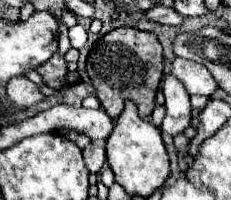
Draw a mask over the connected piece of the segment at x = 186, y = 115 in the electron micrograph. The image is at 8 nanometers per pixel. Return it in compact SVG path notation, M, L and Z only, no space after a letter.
M167 76L163 80L161 88L163 88L163 94L165 94L165 108L167 108L167 116L161 124L161 130L175 136L191 124L189 94L187 94L185 86L173 76Z

